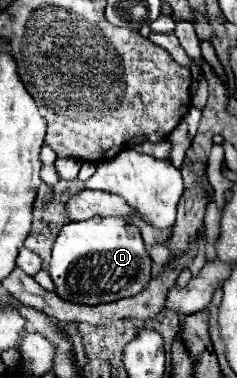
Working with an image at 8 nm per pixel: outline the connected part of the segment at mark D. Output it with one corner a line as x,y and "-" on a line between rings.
94,216
90,220
68,222
62,226
52,250
48,272
60,298
78,304
104,304
142,292
152,280
152,260
144,248
138,226
126,222
124,218

